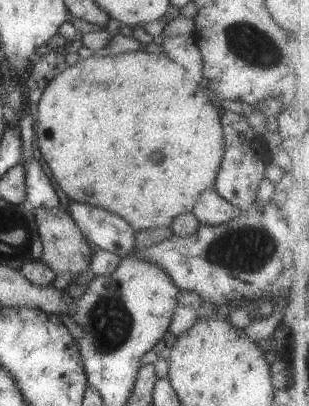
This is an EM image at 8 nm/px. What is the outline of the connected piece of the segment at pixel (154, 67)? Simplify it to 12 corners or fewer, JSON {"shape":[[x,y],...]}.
{"shape":[[165,53],[80,58],[35,134],[69,200],[169,227],[225,154]]}

